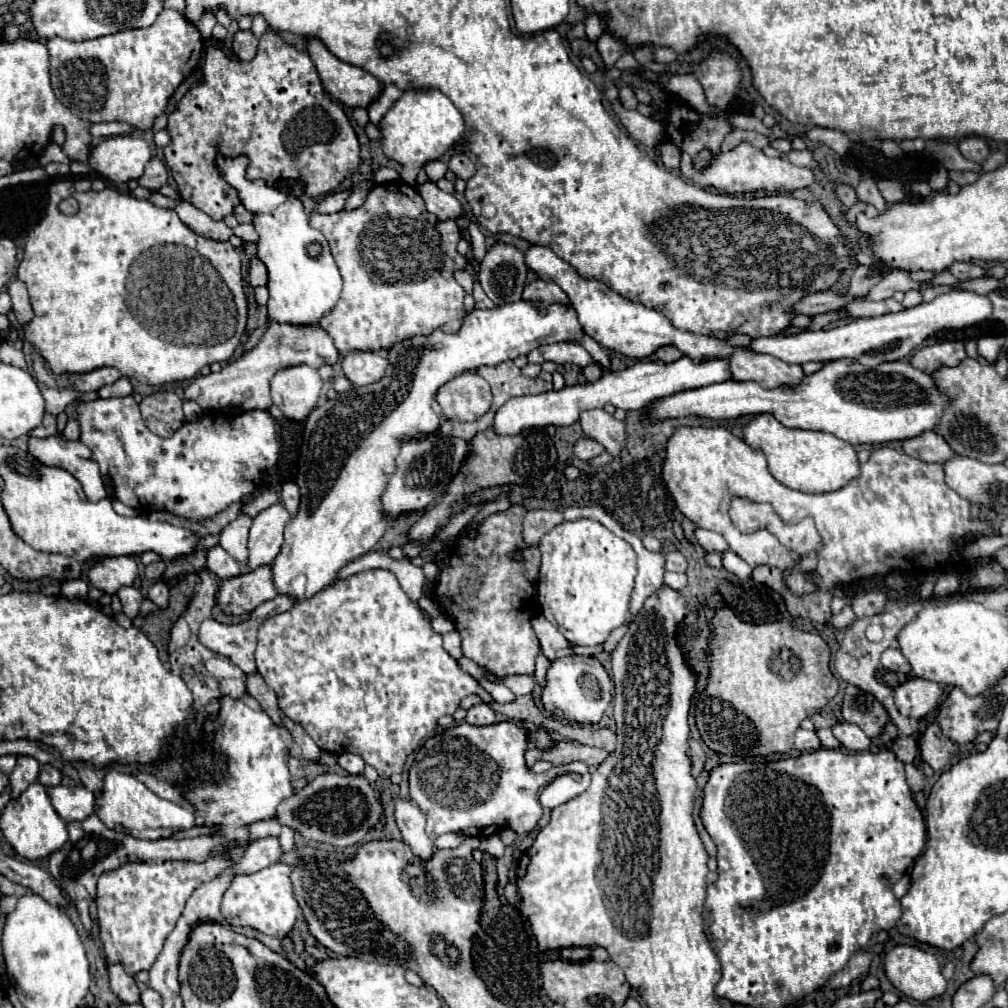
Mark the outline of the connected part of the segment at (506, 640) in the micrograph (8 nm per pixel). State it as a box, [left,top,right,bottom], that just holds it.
[433,505,539,679]

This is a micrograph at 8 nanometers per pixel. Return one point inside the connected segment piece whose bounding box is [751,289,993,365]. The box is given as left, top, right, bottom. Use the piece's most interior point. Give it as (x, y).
(875, 340)

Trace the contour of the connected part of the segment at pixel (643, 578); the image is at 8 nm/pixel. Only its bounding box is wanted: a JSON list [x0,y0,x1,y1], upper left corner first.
[623,533,663,615]

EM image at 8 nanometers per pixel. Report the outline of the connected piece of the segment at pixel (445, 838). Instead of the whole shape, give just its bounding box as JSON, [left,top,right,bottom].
[435,833,463,849]

